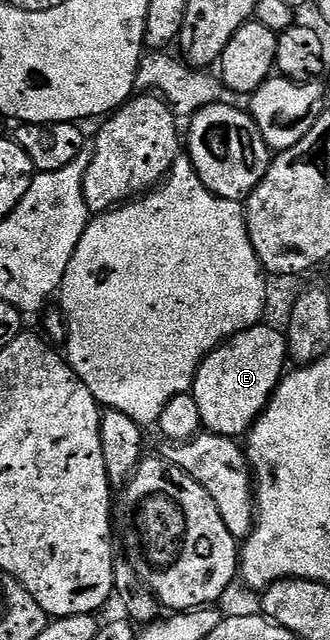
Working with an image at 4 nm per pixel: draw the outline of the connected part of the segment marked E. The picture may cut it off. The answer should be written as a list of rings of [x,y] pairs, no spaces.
[[[265,325],[239,332],[201,361],[191,393],[199,406],[202,427],[208,433],[244,439],[281,383],[287,370],[289,343],[282,331],[280,334],[275,327]]]

